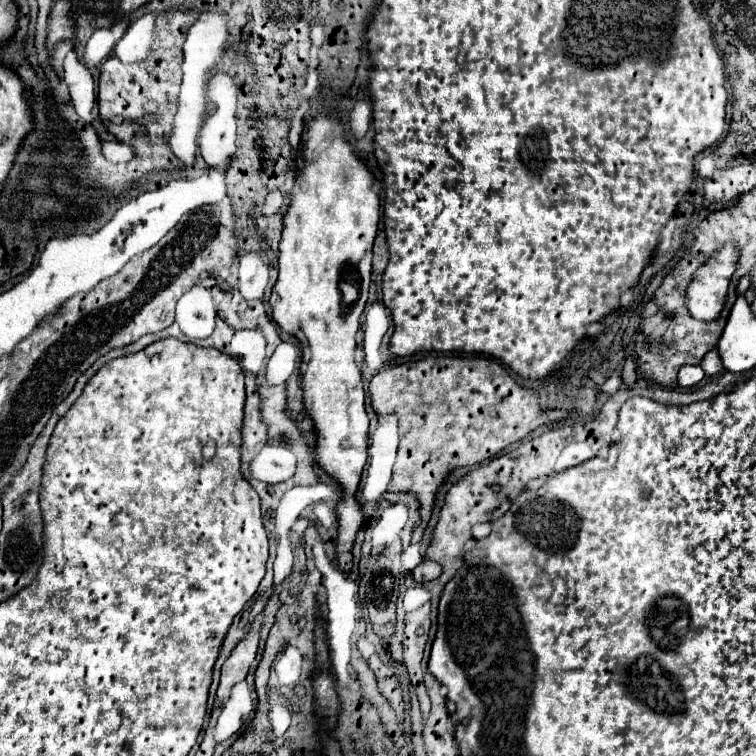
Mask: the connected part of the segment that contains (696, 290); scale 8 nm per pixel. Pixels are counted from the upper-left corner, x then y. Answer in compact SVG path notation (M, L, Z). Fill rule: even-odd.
M726 244L714 252L714 256L698 268L692 284L686 292L686 304L694 318L714 320L720 315L730 284L730 274L736 270L738 248Z

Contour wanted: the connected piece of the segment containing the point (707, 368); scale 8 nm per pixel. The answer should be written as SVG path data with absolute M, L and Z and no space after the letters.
M712 348L712 350L706 352L706 356L704 356L704 360L700 362L700 366L702 366L702 370L704 370L708 376L718 374L718 372L724 370L724 366L722 366L722 362L720 362L720 354L718 354L716 348Z

